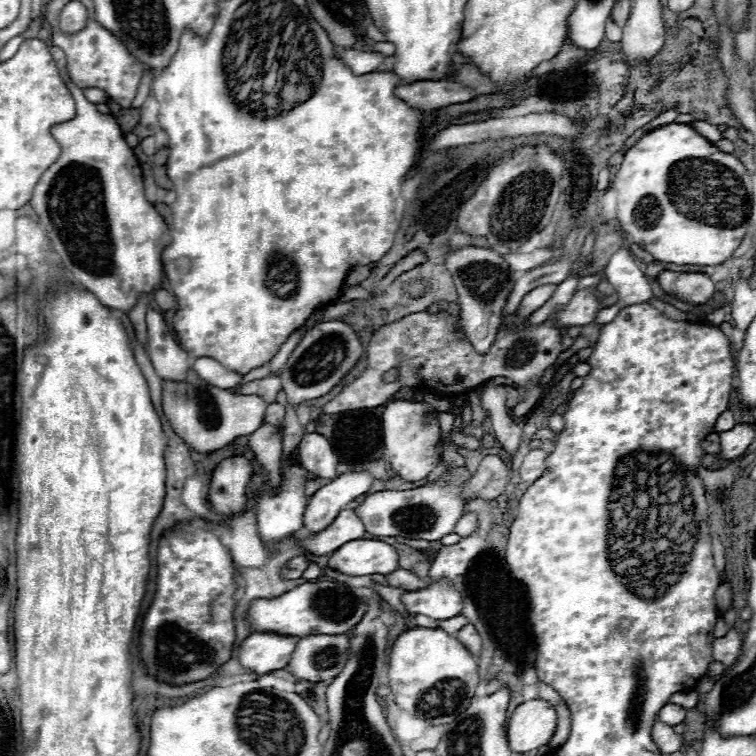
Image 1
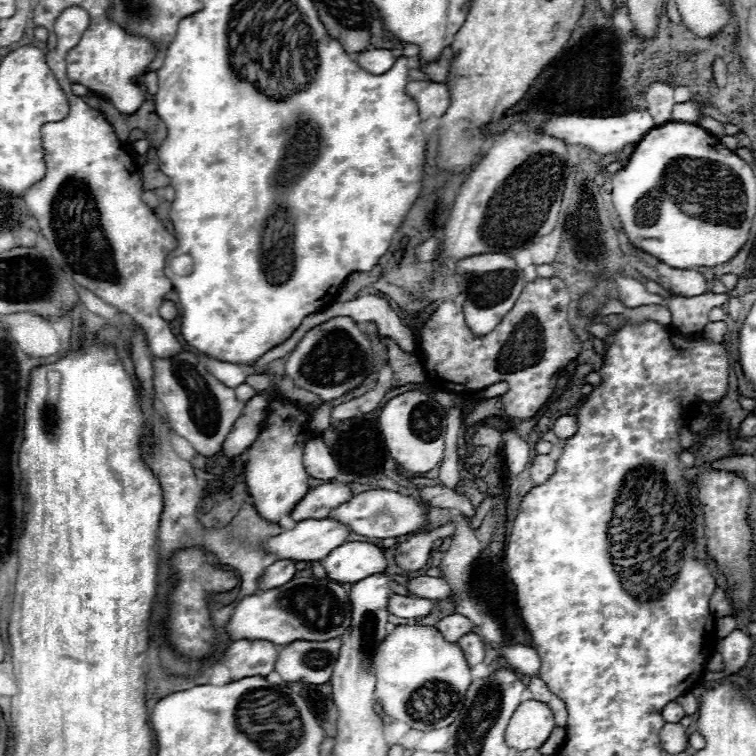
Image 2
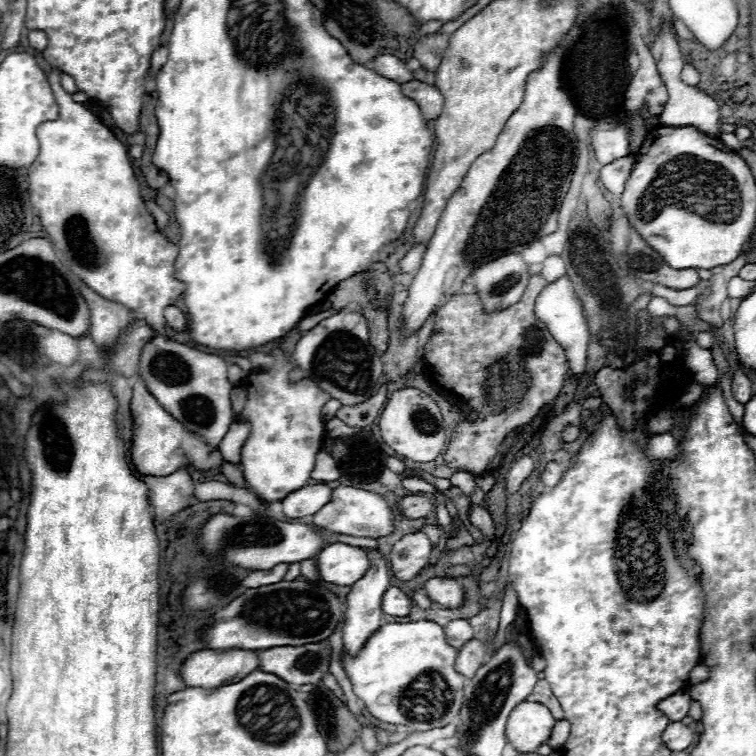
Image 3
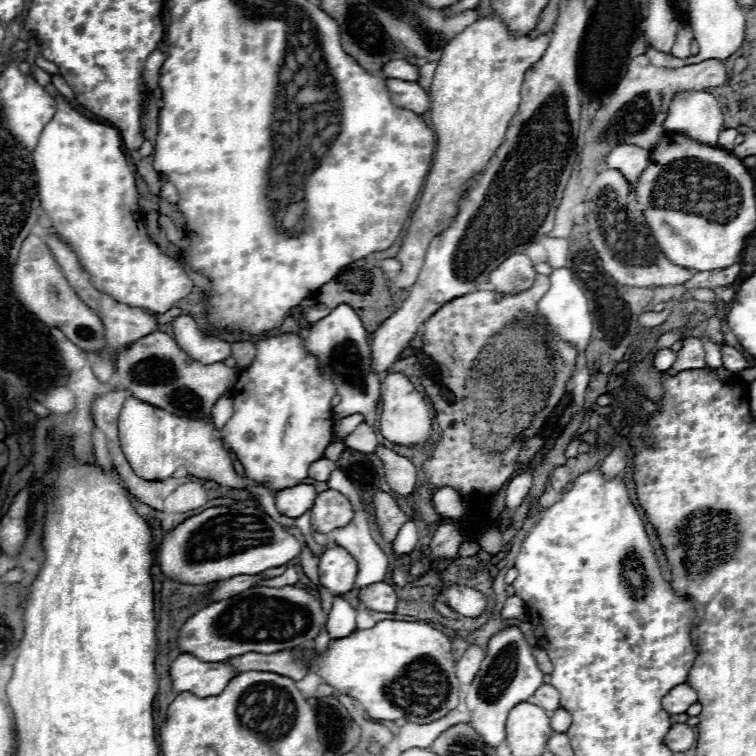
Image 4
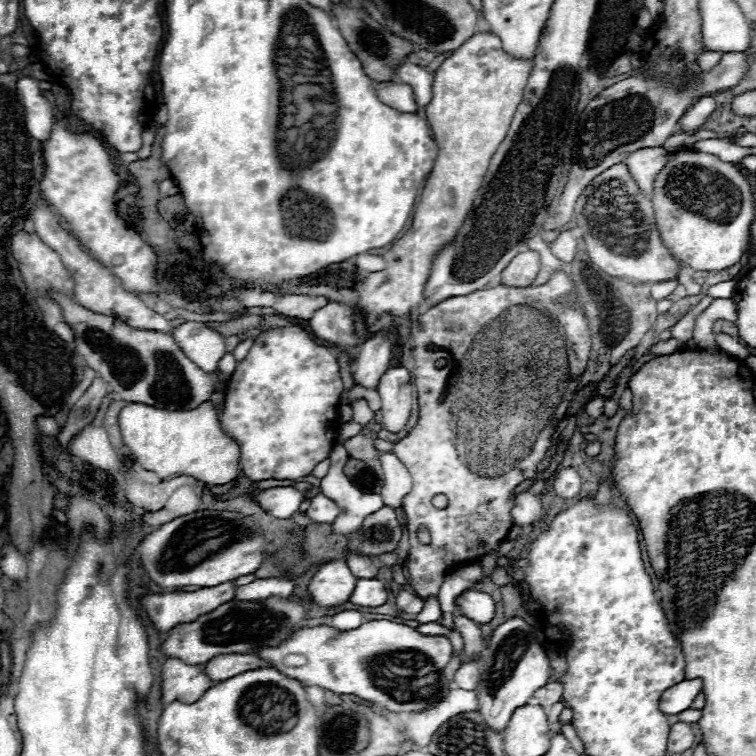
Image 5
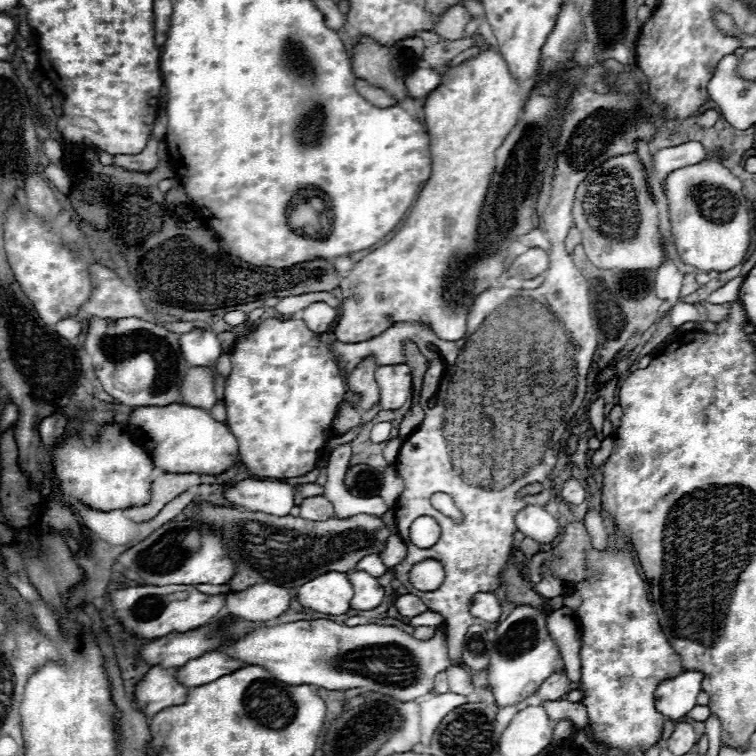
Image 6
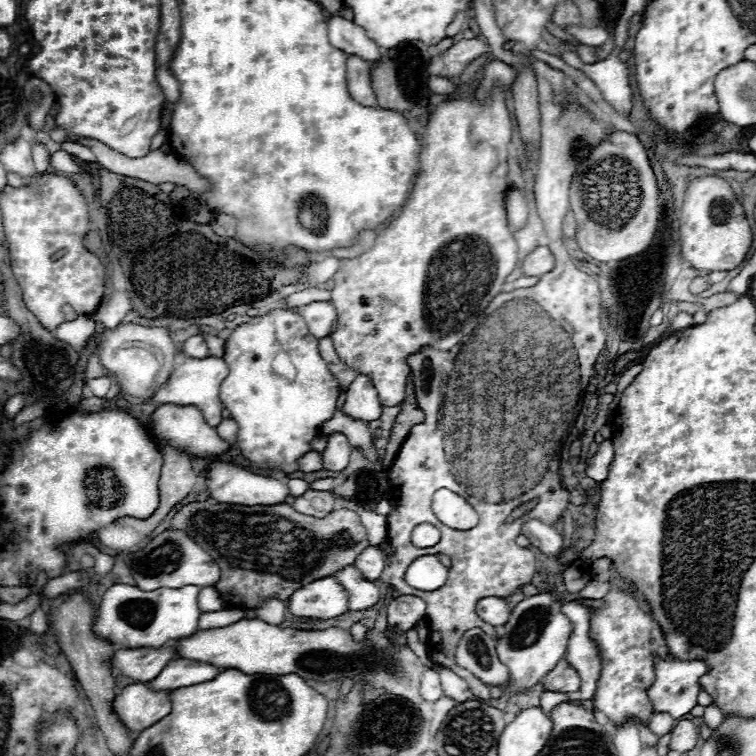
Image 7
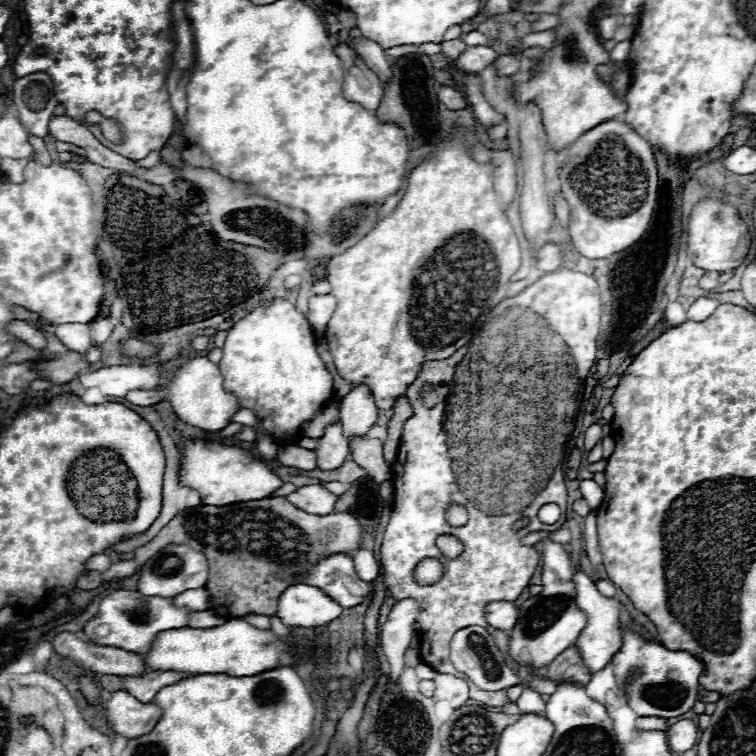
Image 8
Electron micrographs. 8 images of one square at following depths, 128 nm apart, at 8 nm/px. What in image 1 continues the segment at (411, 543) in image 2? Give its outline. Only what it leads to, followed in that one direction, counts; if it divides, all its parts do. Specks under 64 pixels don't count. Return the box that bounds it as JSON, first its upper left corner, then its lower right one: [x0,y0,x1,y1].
[454,514,476,538]

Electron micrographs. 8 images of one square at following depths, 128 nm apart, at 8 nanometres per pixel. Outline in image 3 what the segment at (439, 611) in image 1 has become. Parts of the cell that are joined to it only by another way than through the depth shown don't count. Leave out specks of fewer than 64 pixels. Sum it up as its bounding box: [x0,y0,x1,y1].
[382,586,410,616]

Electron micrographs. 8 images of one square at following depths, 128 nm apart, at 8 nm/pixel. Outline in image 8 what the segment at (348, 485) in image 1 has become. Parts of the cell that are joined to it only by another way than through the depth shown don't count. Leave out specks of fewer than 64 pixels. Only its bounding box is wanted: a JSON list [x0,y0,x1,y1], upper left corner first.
[178,438,284,506]

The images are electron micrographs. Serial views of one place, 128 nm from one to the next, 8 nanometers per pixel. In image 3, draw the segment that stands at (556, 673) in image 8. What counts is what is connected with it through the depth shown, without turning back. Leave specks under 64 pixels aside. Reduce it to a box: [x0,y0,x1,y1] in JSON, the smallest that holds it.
[530,680,564,720]

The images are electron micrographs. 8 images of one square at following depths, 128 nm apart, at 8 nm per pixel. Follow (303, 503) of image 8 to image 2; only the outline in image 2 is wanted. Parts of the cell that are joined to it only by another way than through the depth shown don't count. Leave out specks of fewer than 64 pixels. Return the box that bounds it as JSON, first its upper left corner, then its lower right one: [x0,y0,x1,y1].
[328,490,426,538]

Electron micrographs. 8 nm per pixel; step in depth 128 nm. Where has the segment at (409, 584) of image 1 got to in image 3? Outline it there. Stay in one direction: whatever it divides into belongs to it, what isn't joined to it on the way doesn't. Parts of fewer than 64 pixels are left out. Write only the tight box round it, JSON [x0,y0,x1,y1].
[424,578,466,608]

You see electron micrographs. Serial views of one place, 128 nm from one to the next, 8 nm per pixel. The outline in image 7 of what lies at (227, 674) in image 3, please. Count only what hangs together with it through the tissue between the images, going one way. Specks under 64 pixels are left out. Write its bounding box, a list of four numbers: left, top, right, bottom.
[114,682,170,734]

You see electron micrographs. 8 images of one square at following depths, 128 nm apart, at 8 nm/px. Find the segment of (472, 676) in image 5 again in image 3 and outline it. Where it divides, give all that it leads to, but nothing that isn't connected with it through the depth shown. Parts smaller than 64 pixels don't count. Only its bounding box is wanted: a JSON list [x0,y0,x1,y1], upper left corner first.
[456,638,486,678]

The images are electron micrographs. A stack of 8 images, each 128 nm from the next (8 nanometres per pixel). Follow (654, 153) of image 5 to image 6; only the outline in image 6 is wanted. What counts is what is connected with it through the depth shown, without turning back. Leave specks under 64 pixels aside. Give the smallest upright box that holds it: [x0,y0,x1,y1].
[648,142,706,268]

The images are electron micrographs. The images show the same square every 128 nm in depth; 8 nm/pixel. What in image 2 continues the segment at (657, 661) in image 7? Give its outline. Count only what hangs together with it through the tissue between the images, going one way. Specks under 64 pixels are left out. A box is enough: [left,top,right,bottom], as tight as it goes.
[662,700,686,722]

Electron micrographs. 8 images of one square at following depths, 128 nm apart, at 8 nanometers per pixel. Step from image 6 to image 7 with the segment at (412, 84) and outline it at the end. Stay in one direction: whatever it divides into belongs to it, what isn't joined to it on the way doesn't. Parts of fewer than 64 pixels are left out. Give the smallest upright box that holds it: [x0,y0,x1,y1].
[428,76,456,94]

